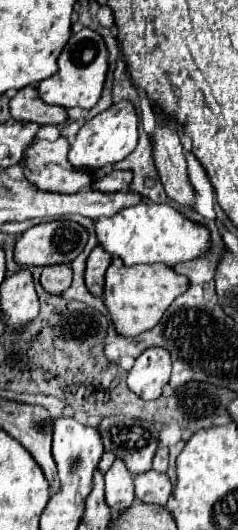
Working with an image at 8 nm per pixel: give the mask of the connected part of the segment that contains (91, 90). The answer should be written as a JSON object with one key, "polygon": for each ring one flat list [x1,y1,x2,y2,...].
{"polygon":[[82,28,78,34,70,36,62,54,58,56,58,72,38,84,38,94,46,104,62,108,82,108,90,110,102,94,102,86,108,72,108,54,104,40,90,28]]}

